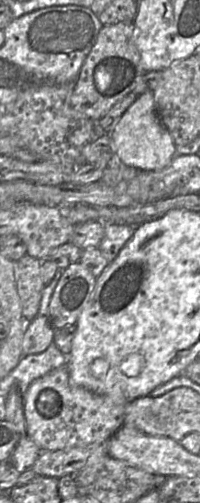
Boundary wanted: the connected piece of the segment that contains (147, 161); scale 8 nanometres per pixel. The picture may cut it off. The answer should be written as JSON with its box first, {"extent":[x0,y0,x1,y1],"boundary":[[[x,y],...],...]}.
{"extent":[110,90,176,170],"boundary":[[[148,90],[137,97],[122,115],[110,137],[116,160],[138,170],[161,170],[169,166],[176,155],[174,139],[157,115],[154,90]]]}

